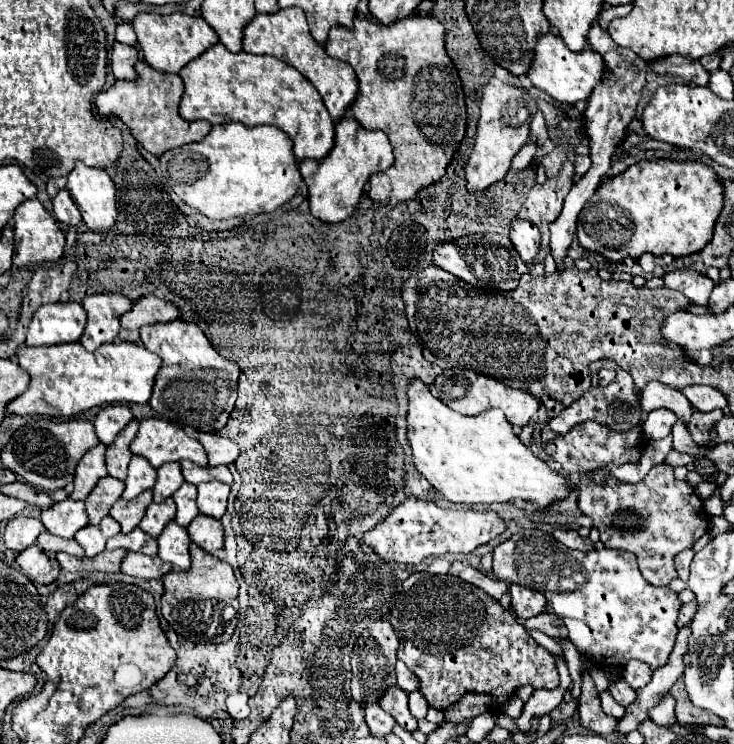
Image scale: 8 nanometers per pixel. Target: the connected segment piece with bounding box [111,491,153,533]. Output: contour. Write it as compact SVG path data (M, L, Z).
M143 491L139 497L135 497L135 499L131 499L131 501L119 499L119 501L111 507L111 517L119 521L121 531L129 533L129 531L133 531L133 529L139 525L139 521L141 521L143 515L145 515L145 509L149 507L151 501L153 501L151 491Z

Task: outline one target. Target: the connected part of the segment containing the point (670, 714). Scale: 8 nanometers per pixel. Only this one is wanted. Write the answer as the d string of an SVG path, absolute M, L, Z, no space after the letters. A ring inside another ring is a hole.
M665 695L659 705L655 705L653 709L649 709L649 719L655 721L655 725L661 725L661 727L673 727L673 725L677 725L673 697Z

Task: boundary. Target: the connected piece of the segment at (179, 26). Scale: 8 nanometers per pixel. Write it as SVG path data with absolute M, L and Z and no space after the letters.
M139 13L133 19L133 27L137 33L137 41L143 51L145 63L149 63L153 69L163 73L179 73L189 61L193 61L195 57L205 53L209 47L219 43L217 33L205 19L187 17L183 13L173 13L173 15Z

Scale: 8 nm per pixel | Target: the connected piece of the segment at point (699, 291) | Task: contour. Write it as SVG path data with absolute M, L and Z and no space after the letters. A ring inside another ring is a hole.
M681 269L681 271L667 273L663 279L665 279L665 287L681 291L693 303L703 305L703 307L707 305L709 293L713 291L713 285L715 285L707 275L701 275L701 273L691 271L691 269Z

